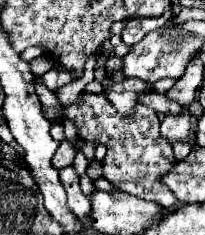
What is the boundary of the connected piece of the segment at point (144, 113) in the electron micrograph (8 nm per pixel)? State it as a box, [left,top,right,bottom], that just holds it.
[58,93,176,209]

